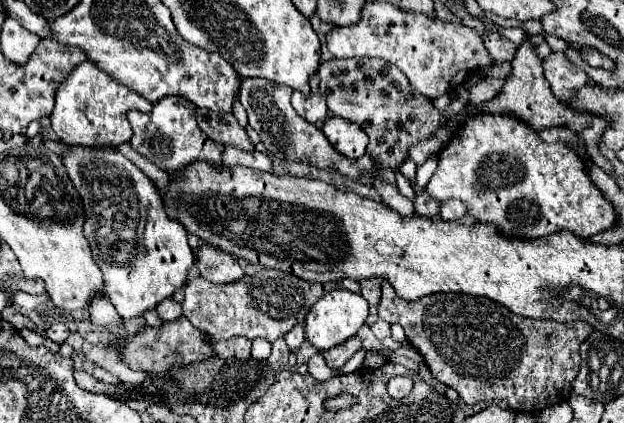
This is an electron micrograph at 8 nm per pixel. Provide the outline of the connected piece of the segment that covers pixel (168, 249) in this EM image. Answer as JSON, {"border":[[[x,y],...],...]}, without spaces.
{"border":[[[71,147],[63,155],[63,165],[87,211],[85,235],[103,271],[105,295],[123,319],[157,309],[163,299],[185,285],[193,265],[187,231],[167,217],[155,183],[119,151]]]}

